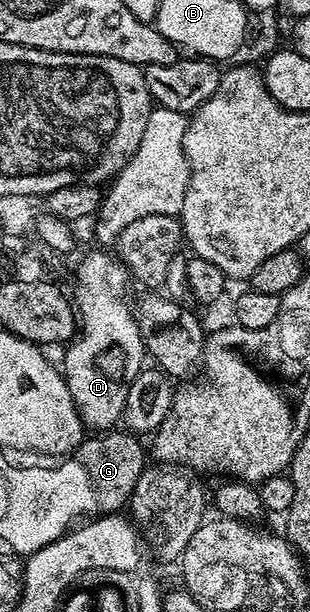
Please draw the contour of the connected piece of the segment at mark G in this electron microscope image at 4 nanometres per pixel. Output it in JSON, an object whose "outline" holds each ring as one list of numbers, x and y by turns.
{"outline":[[110,430,85,439,82,444,64,458,67,464,78,464,86,472,86,484,94,492,94,514,118,514,130,503,134,488,143,479,144,452,133,433]]}

